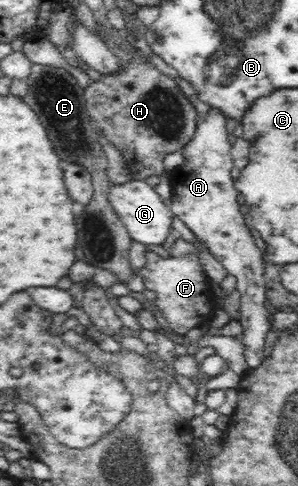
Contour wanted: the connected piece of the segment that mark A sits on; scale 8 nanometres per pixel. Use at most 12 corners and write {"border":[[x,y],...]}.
{"border":[[211,107],[168,171],[178,216],[237,278],[249,368],[272,323],[226,116]]}

